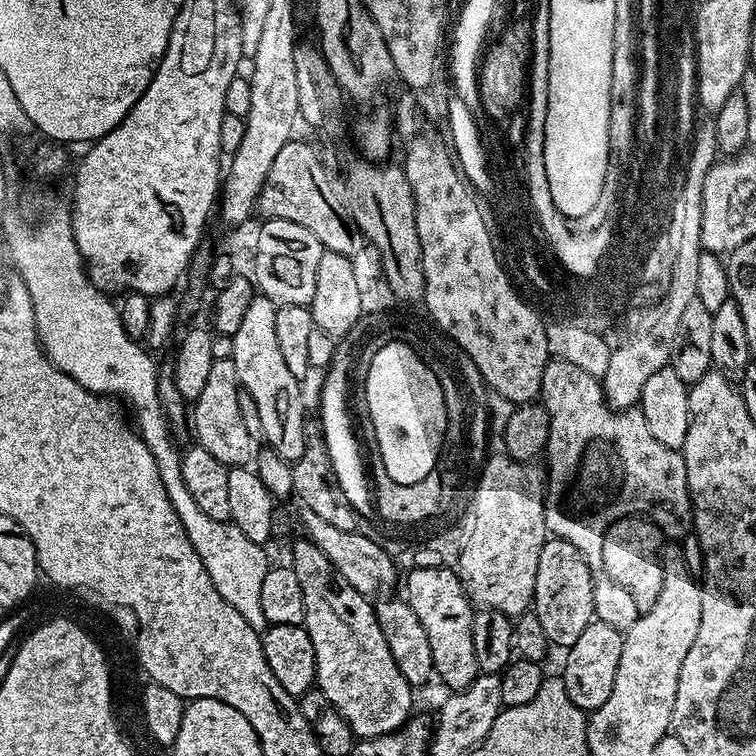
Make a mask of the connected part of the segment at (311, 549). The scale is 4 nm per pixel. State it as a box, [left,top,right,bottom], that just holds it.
[290,538,413,740]

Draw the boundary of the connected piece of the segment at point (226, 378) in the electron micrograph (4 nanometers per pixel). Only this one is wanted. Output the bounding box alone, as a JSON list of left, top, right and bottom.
[190,359,254,466]

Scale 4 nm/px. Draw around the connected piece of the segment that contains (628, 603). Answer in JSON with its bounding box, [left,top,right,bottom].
[539,359,692,634]

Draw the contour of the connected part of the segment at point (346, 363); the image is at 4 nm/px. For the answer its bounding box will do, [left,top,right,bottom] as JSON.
[320,342,374,518]

